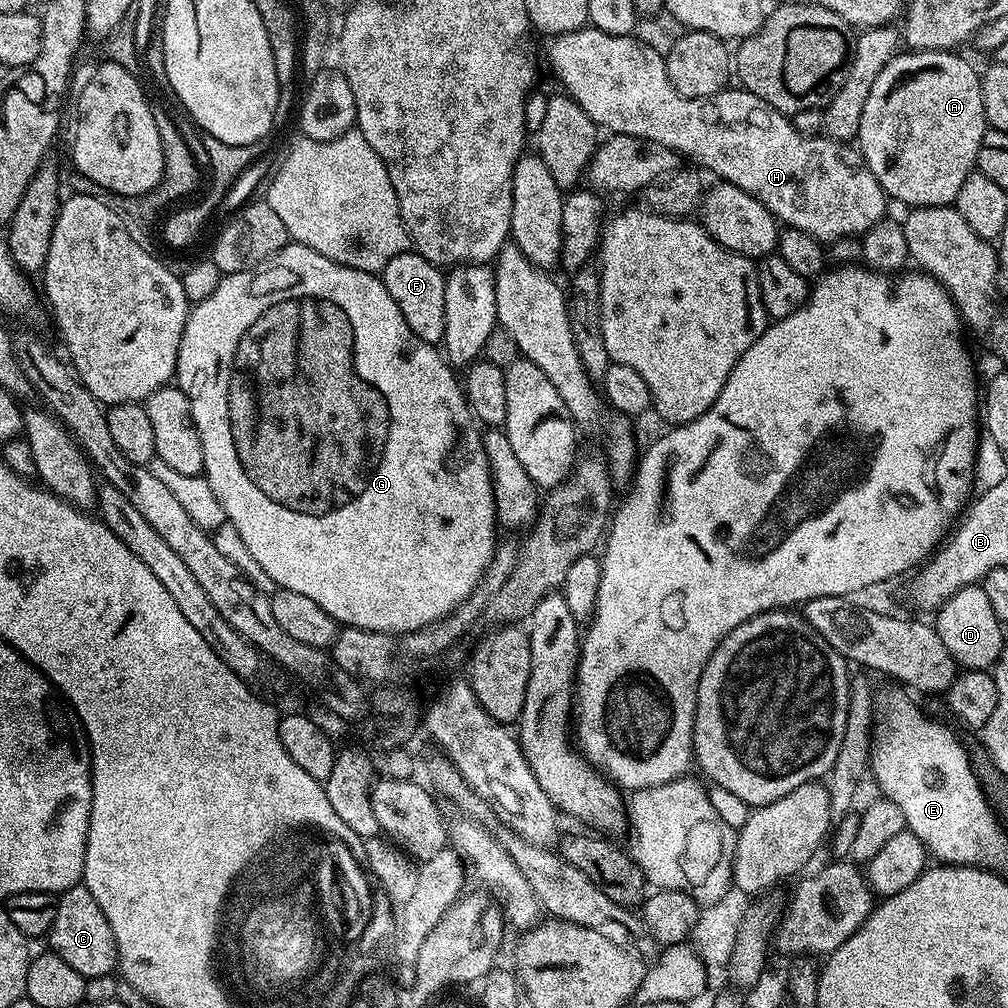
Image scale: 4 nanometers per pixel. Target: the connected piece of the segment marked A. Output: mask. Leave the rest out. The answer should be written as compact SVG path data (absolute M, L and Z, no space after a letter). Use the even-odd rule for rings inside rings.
M901 51L878 74L858 126L858 151L878 178L884 195L912 208L943 208L956 199L962 182L976 168L978 150L986 131L980 76L955 51Z

